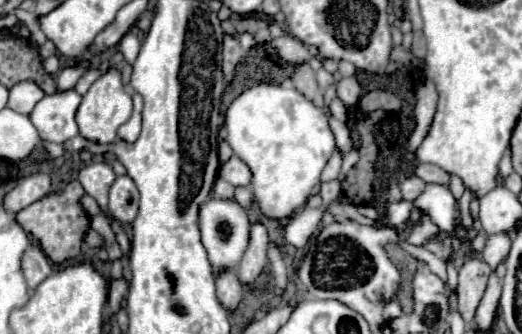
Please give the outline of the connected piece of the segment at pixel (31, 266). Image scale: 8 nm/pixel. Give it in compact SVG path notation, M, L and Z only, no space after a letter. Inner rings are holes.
M30 245L22 255L22 273L30 289L36 289L50 273L52 265L38 245Z

